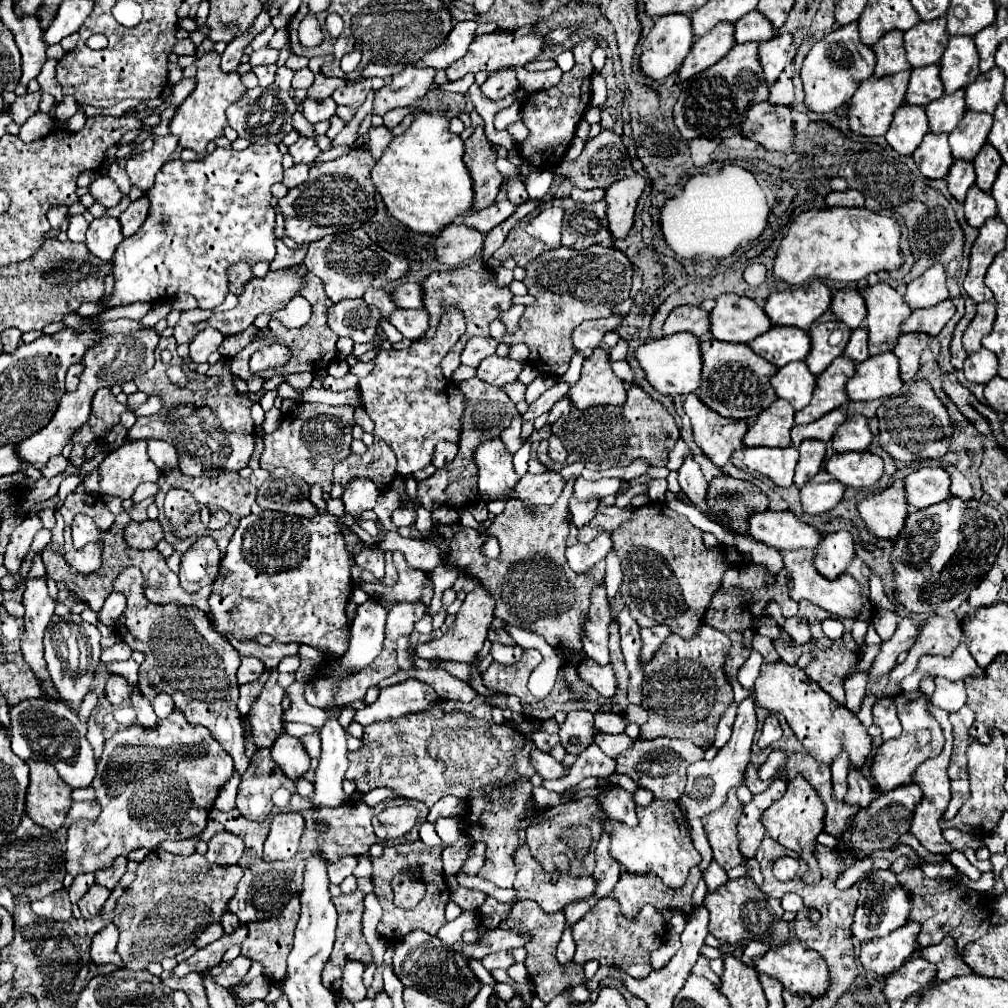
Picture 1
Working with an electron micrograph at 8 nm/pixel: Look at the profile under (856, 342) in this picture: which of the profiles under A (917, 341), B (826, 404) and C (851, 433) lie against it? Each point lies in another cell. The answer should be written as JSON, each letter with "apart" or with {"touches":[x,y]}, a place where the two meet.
{"A":"apart","B":{"touches":[850,359]},"C":"apart"}

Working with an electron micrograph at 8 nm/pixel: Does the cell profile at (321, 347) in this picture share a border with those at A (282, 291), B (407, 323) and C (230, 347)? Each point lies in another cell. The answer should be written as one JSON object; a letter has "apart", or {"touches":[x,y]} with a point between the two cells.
{"A":{"touches":[301,284]},"B":"apart","C":{"touches":[246,346]}}

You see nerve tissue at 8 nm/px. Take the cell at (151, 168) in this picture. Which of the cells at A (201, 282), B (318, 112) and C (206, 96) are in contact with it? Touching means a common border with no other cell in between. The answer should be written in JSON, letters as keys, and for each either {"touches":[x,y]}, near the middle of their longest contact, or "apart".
{"A":{"touches":[156,173]},"B":"apart","C":{"touches":[176,136]}}

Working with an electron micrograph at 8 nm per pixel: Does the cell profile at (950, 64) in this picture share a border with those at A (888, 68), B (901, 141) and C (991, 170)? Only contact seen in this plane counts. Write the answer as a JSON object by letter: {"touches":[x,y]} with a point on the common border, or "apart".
{"A":"apart","B":"apart","C":"apart"}

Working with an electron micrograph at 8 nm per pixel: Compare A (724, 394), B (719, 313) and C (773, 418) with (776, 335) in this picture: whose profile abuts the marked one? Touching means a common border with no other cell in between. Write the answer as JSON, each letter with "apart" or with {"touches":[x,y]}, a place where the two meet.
{"A":{"touches":[762,357]},"B":{"touches":[760,334]},"C":"apart"}

